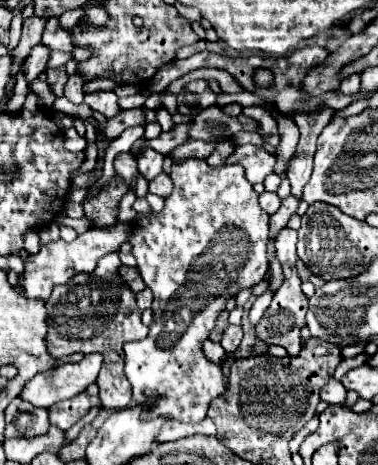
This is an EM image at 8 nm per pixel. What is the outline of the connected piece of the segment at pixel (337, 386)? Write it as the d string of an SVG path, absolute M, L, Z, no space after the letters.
M331 378L331 380L321 388L321 392L319 392L319 396L321 396L323 402L327 402L327 404L339 404L339 406L345 404L345 394L347 394L347 390L345 390L343 384L341 384L339 380L335 380L335 378Z

